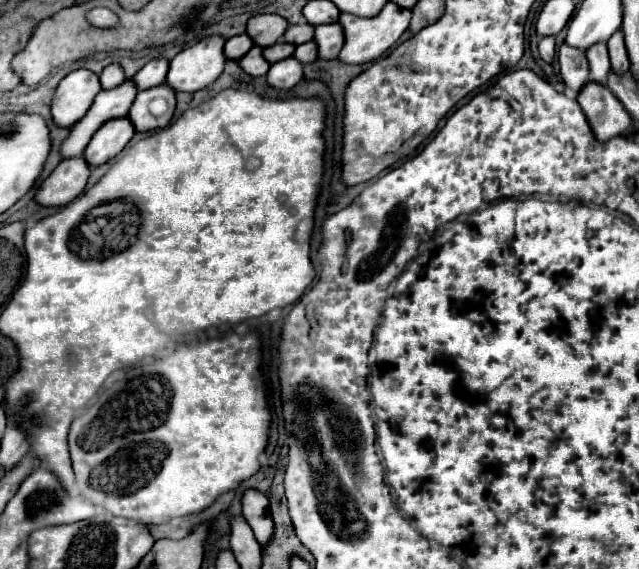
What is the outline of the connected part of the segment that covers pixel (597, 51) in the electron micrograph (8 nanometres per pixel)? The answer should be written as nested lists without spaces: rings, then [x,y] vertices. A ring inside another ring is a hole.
[[[597,42],[597,46],[589,48],[585,54],[587,54],[587,60],[589,60],[589,70],[591,70],[591,72],[589,72],[589,78],[591,78],[593,82],[605,84],[607,74],[609,74],[609,70],[611,70],[605,42]]]

